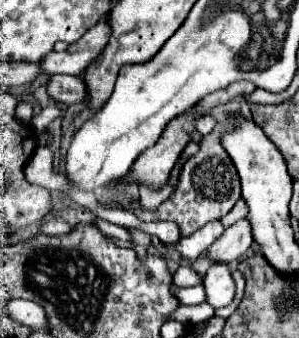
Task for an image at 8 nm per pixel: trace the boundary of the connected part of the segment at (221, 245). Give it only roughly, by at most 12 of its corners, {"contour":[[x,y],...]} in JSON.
{"contour":[[241,218],[215,244],[211,258],[231,262],[251,242],[251,222]]}

